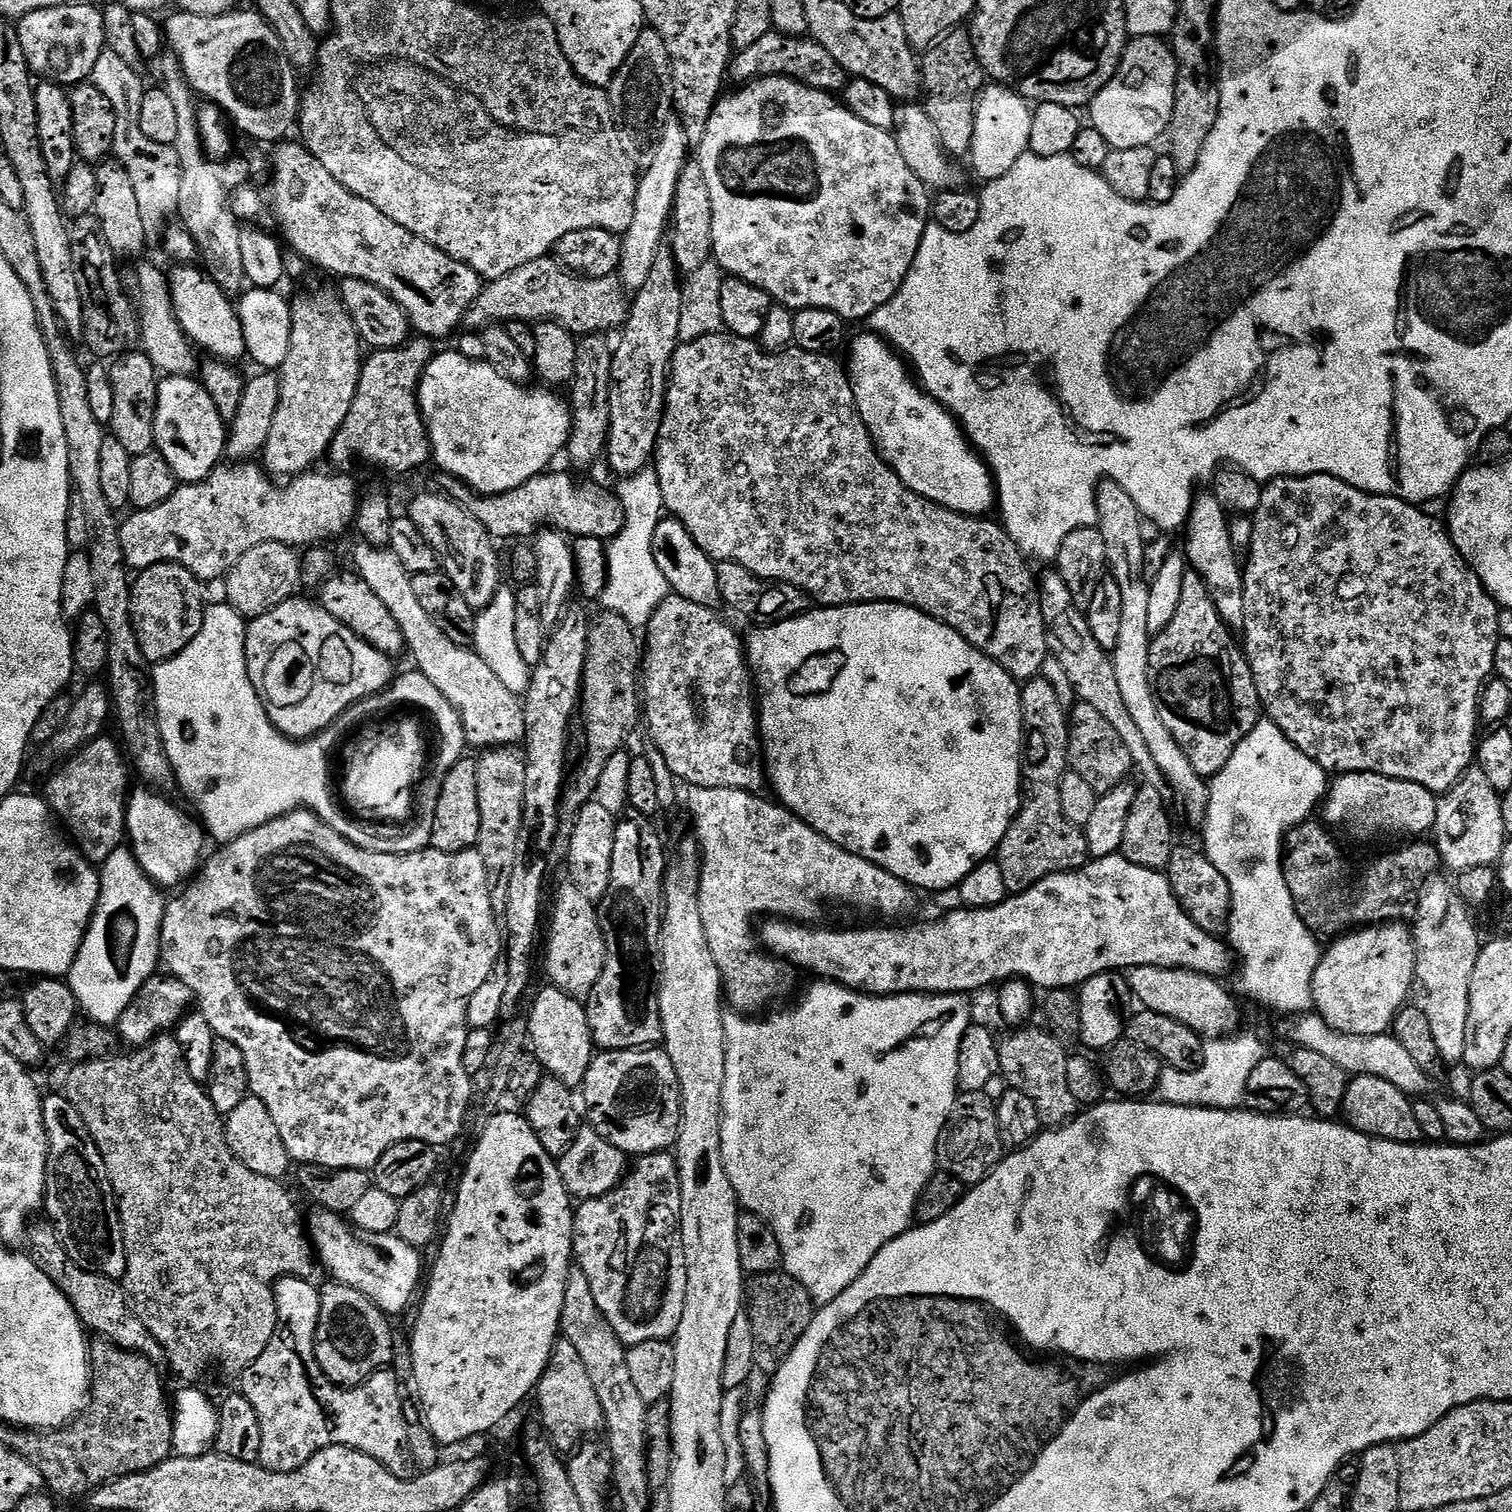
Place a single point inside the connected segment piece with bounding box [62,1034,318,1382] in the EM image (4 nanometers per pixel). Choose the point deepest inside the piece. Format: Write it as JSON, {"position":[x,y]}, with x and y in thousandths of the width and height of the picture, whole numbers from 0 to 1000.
{"position":[136,819]}

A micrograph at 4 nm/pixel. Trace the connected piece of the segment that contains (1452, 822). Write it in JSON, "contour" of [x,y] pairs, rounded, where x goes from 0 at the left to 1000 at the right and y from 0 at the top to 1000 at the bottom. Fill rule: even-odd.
{"contour":[[[976,507],[972,508],[968,514],[958,524],[952,527],[950,532],[948,558],[952,563],[952,568],[956,575],[961,574],[961,577],[965,578],[973,574],[983,574],[991,569],[992,564],[994,563],[996,558],[993,528],[993,524],[987,522],[985,517],[983,517],[983,512],[980,512]]]}

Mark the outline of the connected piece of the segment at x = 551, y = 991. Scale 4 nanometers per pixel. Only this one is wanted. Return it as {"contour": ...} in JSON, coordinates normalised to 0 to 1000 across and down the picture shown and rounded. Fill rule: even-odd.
{"contour":[[[360,652],[354,659],[354,662],[352,664],[352,667],[348,669],[350,675],[350,688],[351,698],[354,698],[354,701],[360,707],[362,711],[366,712],[367,714],[371,714],[375,720],[379,721],[383,720],[388,709],[390,707],[393,699],[393,691],[391,687],[390,678],[388,675],[388,668],[387,665],[383,661],[377,657],[374,657],[371,653]]]}

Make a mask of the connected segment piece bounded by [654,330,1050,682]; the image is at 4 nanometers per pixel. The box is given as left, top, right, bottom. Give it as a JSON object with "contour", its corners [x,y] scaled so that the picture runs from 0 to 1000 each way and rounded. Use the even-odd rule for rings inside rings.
{"contour":[[[477,218],[461,225],[453,225],[444,235],[444,243],[442,247],[442,260],[439,262],[439,276],[437,280],[437,286],[434,290],[433,309],[435,319],[438,321],[438,329],[441,341],[454,348],[462,358],[464,364],[472,372],[482,370],[493,374],[501,382],[512,384],[515,386],[528,388],[535,395],[542,396],[545,401],[556,399],[601,399],[618,410],[628,413],[634,419],[636,419],[647,431],[651,431],[655,437],[660,438],[673,451],[679,451],[687,448],[690,442],[690,436],[694,436],[693,420],[690,416],[690,409],[687,396],[687,386],[683,384],[680,376],[681,371],[675,362],[667,355],[667,351],[658,343],[647,341],[637,341],[636,339],[629,339],[622,333],[615,332],[604,324],[602,324],[585,304],[577,288],[573,284],[565,266],[563,252],[561,250],[559,241],[553,239],[554,236],[544,233],[534,233],[522,229],[517,233],[507,233],[499,224],[494,225]]]}

